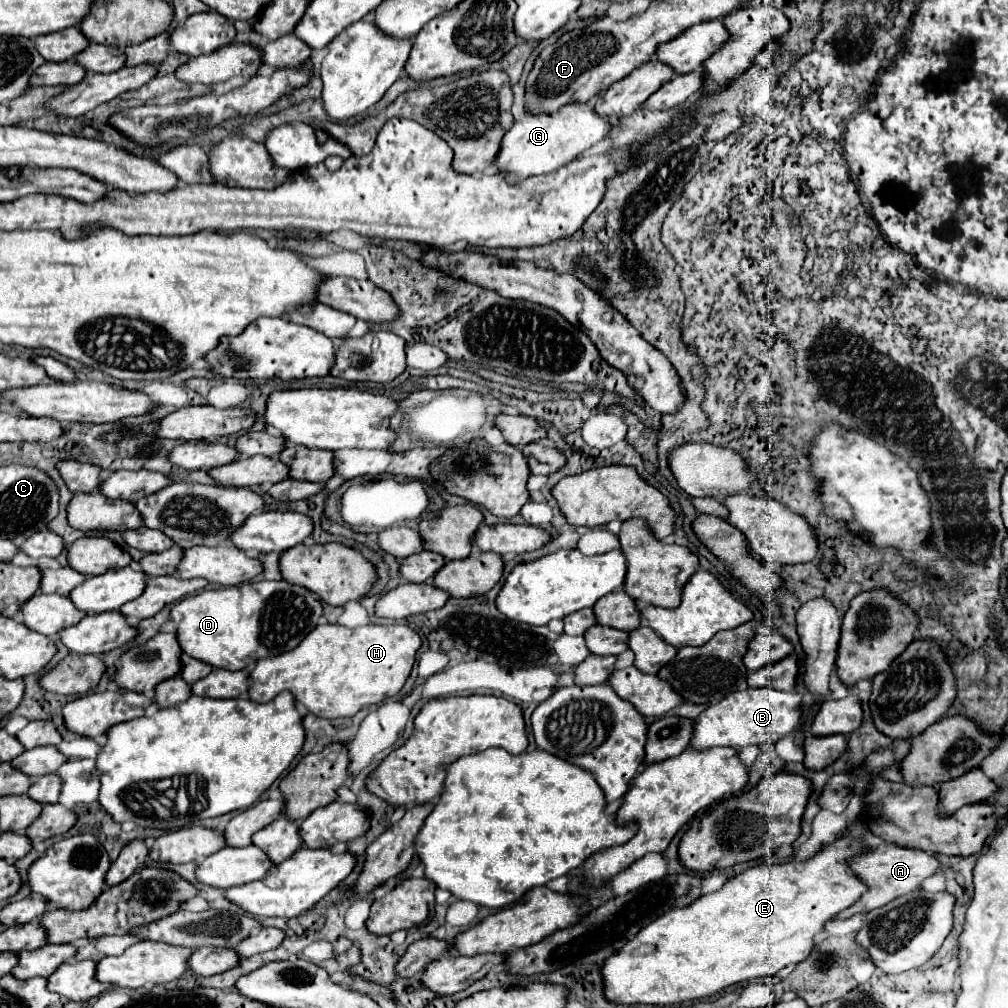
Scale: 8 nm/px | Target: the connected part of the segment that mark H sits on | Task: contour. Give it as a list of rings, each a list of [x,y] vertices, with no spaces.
[[[324,624],[316,626],[300,646],[296,646],[290,652],[284,652],[276,658],[262,658],[256,662],[256,668],[250,670],[250,700],[252,702],[270,702],[276,694],[282,690],[288,690],[296,702],[304,704],[308,712],[316,714],[318,718],[346,718],[354,716],[358,710],[380,704],[382,700],[394,696],[404,686],[406,678],[410,676],[410,670],[416,660],[416,652],[420,648],[420,636],[410,626],[356,626],[346,628],[338,624]]]

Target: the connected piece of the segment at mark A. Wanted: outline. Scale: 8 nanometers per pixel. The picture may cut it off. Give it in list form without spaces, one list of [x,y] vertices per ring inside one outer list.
[[[884,842],[876,850],[868,850],[868,852],[852,856],[848,860],[848,868],[852,870],[854,876],[858,876],[868,886],[868,892],[862,898],[858,898],[858,902],[854,902],[854,906],[850,906],[844,912],[840,912],[834,920],[842,920],[842,918],[848,918],[852,914],[860,914],[860,912],[870,912],[870,910],[882,908],[888,902],[892,902],[894,898],[900,898],[900,896],[904,896],[908,892],[918,890],[920,884],[924,882],[924,878],[928,878],[928,876],[938,872],[940,864],[936,862],[934,854],[912,850],[912,848],[900,848],[896,844],[886,844]]]

